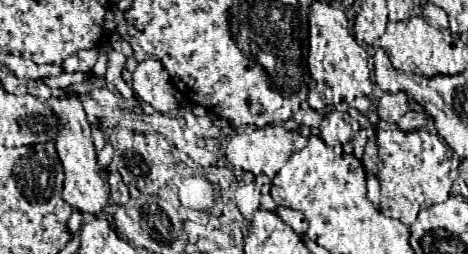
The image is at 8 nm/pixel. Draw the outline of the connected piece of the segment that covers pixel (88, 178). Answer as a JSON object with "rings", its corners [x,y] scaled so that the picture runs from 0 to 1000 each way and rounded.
{"rings":[[[165,378],[147,386],[109,386],[100,402],[135,472],[135,496],[118,543],[122,567],[122,606],[135,646],[139,677],[139,732],[135,732],[135,795],[165,835],[177,843],[209,846],[218,835],[233,783],[233,748],[224,724],[224,701],[216,693],[216,669],[203,630],[203,583],[194,567],[194,504],[190,480],[182,472],[182,441],[173,417],[173,394]]]}

